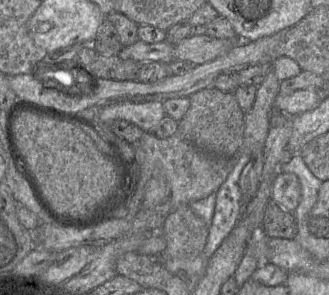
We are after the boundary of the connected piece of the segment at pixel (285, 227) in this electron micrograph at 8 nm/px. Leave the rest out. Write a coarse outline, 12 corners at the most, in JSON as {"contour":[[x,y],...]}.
{"contour":[[270,199],[261,229],[270,238],[294,239],[293,213]]}

